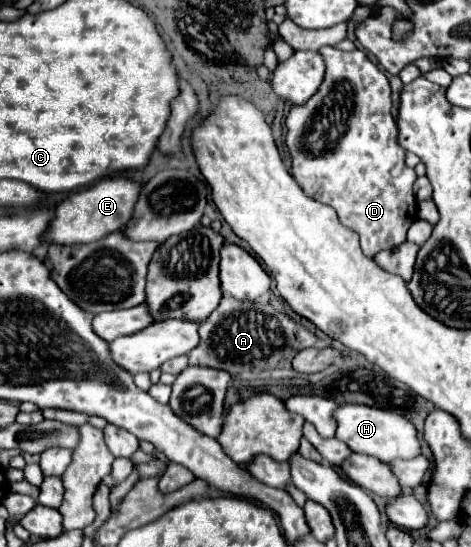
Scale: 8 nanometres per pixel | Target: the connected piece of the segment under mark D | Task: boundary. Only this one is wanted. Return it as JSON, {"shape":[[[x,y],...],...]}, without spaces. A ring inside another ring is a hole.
{"shape":[[[322,47],[318,53],[324,57],[326,77],[316,95],[304,105],[292,107],[286,119],[292,177],[308,197],[334,207],[340,221],[360,235],[362,251],[374,257],[378,251],[406,241],[406,231],[416,219],[412,191],[416,173],[404,165],[406,151],[398,145],[398,127],[390,113],[392,91],[386,75],[364,51]],[[338,115],[348,115],[342,133],[338,133]],[[308,139],[324,139],[324,149],[316,151]]]}

